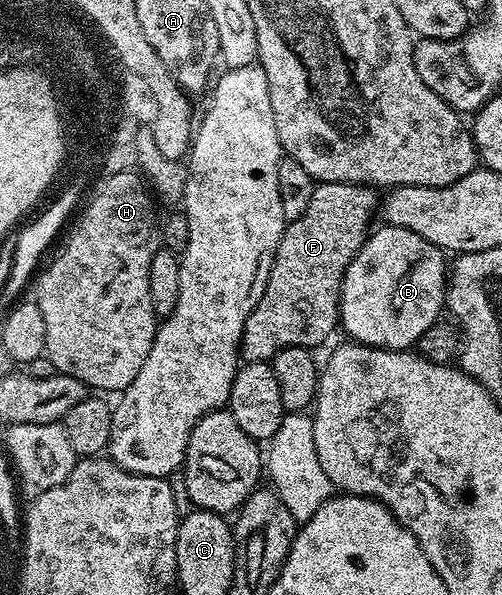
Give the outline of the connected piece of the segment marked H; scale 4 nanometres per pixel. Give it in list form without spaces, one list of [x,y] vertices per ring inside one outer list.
[[[132,176],[108,180],[95,196],[95,203],[82,208],[78,216],[79,221],[59,257],[43,273],[40,271],[34,281],[33,302],[41,310],[41,318],[45,318],[43,351],[53,362],[56,373],[77,378],[88,389],[119,394],[141,374],[141,366],[145,366],[153,346],[157,317],[149,298],[149,266],[153,254],[161,247],[161,224],[158,219],[155,221],[157,209],[148,205],[147,197]]]

